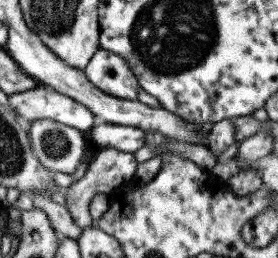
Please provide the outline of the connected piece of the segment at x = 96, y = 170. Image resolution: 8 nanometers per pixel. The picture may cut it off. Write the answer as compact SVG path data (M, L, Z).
M116 147L98 149L91 161L88 162L88 168L84 175L66 189L66 202L64 202L64 205L68 210L68 214L70 214L70 218L72 218L72 222L80 228L95 226L88 214L88 204L90 204L92 197L98 193L110 194L116 187L126 184L132 180L136 168L137 163L133 153L121 151Z

